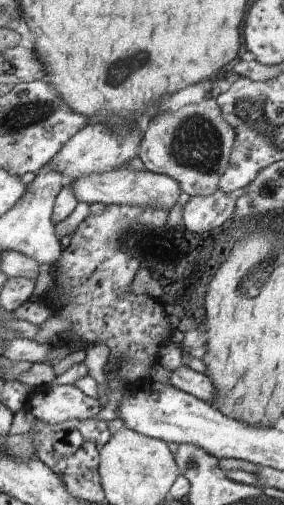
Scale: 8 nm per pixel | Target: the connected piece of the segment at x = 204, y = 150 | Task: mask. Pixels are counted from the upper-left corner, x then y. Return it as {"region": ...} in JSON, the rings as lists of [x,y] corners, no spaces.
{"region":[[[205,96],[197,104],[187,104],[175,111],[166,110],[155,115],[142,138],[139,157],[145,169],[170,175],[179,181],[190,197],[213,195],[228,167],[231,143],[235,143],[235,137],[232,126],[223,120],[217,99]]]}

